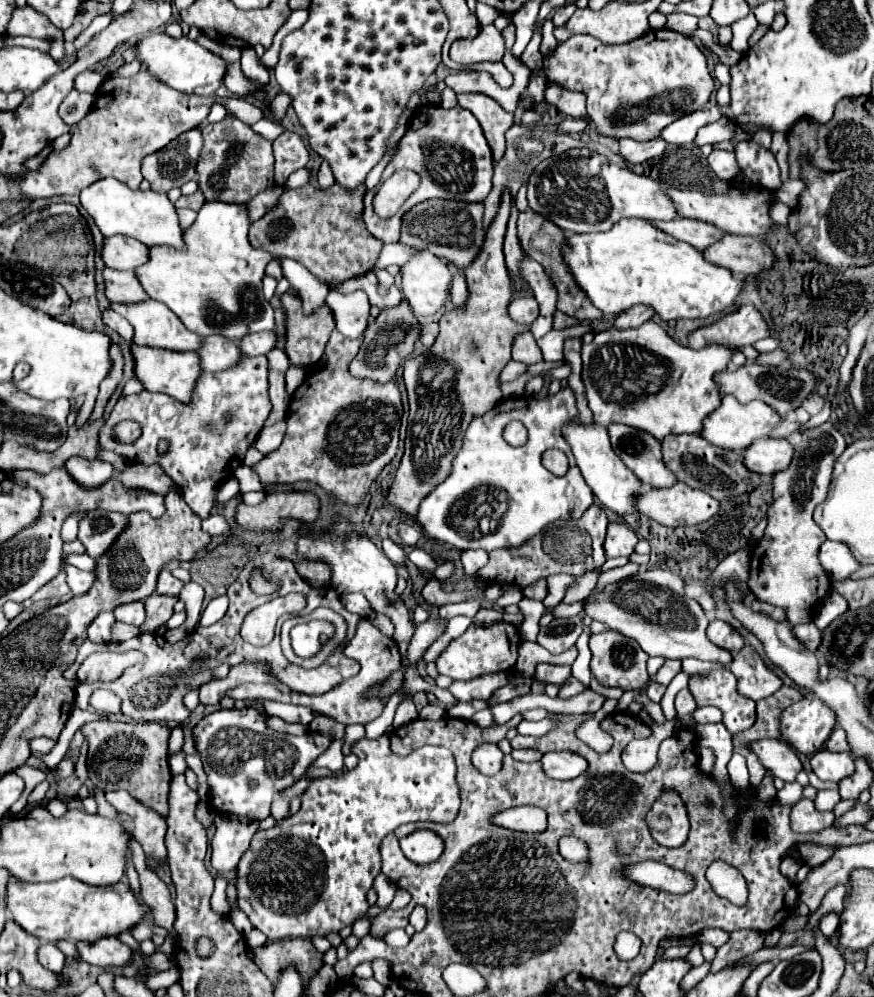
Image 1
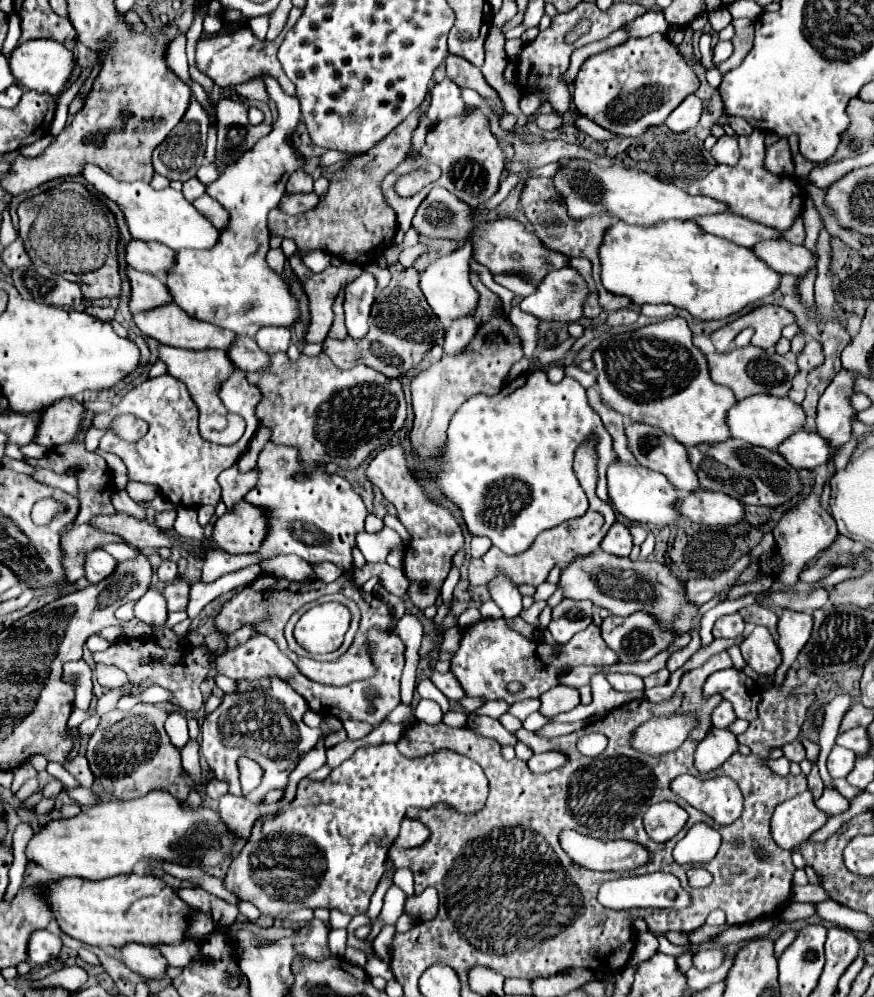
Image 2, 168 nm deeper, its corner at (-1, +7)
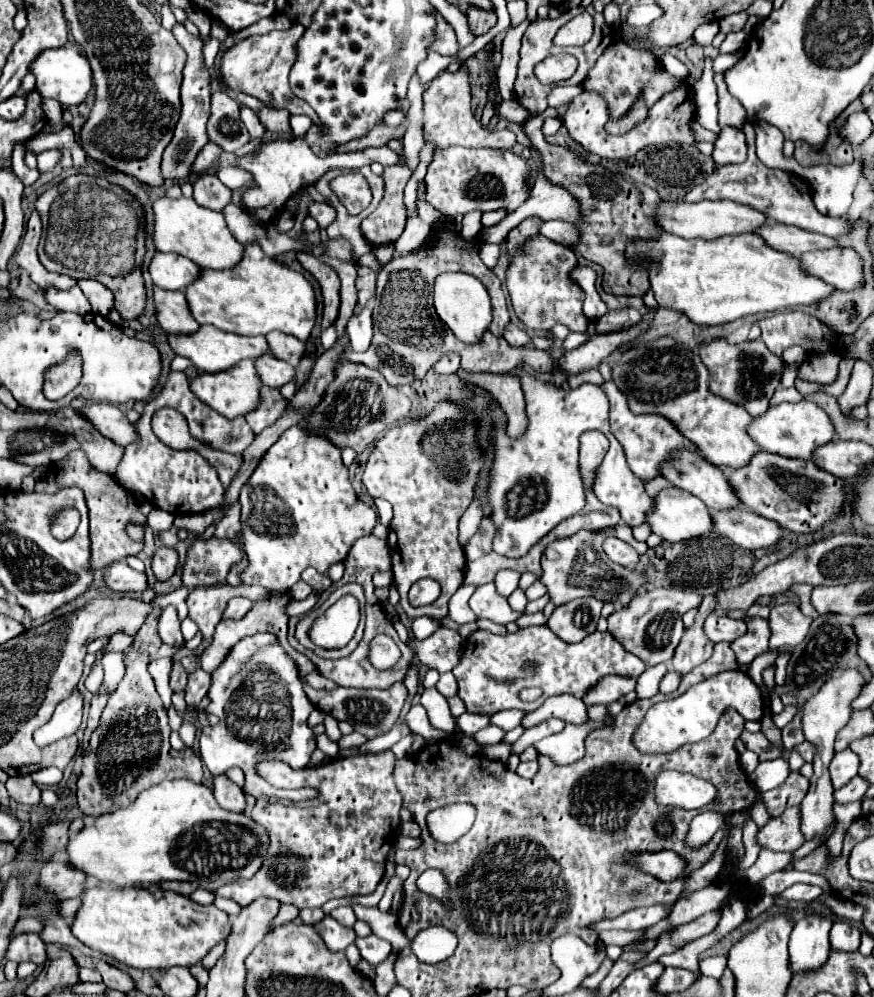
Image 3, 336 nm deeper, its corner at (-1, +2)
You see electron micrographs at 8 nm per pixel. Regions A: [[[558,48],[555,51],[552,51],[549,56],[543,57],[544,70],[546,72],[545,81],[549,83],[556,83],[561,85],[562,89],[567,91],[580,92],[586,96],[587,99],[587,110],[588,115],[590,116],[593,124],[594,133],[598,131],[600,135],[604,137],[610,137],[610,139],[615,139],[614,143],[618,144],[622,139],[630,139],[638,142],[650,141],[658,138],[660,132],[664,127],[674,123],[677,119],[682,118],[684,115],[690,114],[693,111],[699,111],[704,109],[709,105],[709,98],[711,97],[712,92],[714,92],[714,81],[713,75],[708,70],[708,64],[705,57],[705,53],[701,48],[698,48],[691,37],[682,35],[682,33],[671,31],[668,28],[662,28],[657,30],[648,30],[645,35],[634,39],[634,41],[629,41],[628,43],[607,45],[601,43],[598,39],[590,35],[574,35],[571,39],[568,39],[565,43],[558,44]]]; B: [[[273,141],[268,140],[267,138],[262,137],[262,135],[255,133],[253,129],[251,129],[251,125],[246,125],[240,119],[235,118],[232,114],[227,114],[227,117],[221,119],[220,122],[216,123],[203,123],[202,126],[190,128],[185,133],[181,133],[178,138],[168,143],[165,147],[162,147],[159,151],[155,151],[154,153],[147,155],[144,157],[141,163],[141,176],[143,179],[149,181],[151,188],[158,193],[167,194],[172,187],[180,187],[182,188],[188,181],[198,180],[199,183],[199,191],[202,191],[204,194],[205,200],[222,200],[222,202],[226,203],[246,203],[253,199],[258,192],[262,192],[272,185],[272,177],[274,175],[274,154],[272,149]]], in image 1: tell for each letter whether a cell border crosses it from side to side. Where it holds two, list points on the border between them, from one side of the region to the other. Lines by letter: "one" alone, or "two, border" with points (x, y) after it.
A: one
B: two, border (201, 126), (202, 147), (194, 166), (196, 178)

